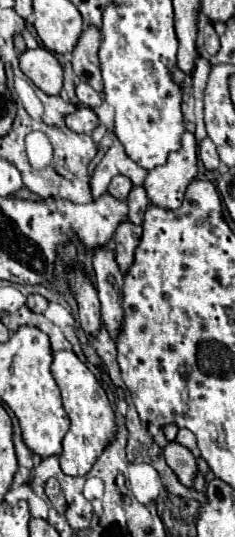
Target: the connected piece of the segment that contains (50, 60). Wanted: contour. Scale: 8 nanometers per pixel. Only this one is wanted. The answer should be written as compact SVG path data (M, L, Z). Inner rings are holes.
M44 47L26 49L20 53L20 69L46 95L58 95L62 91L62 67L52 51Z

